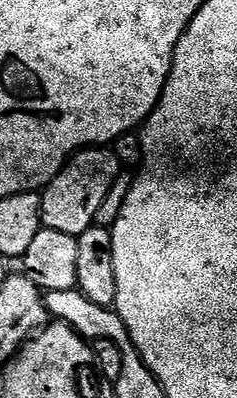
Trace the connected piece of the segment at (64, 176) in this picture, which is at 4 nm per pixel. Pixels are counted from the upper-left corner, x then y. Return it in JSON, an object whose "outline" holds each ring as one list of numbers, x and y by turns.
{"outline":[[85,148,72,155,54,176,52,183,40,194,40,221,43,229,66,232,79,238,82,232,95,226,98,208,106,200,122,165,108,148]]}

